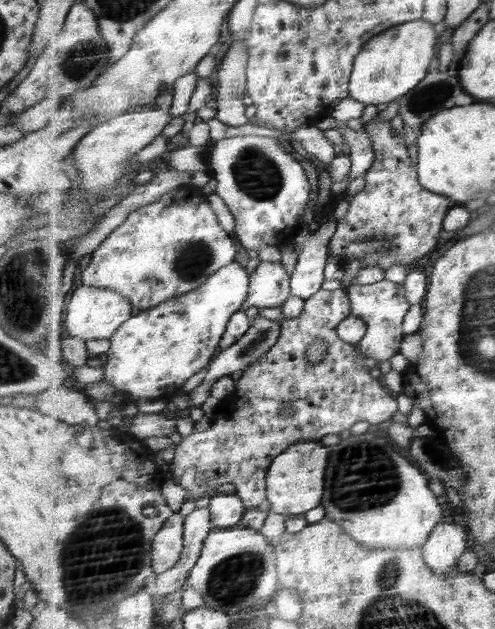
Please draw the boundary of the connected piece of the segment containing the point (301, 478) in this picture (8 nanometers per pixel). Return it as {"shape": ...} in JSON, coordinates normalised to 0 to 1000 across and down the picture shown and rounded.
{"shape":[[[622,701],[596,706],[560,725],[539,757],[543,809],[572,819],[598,820],[651,803],[669,723],[669,711],[648,701]]]}

